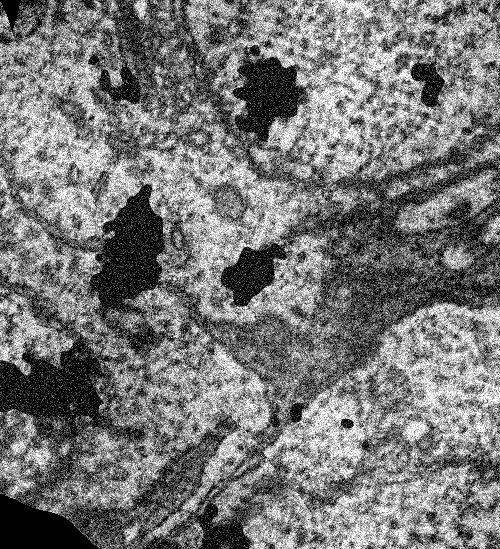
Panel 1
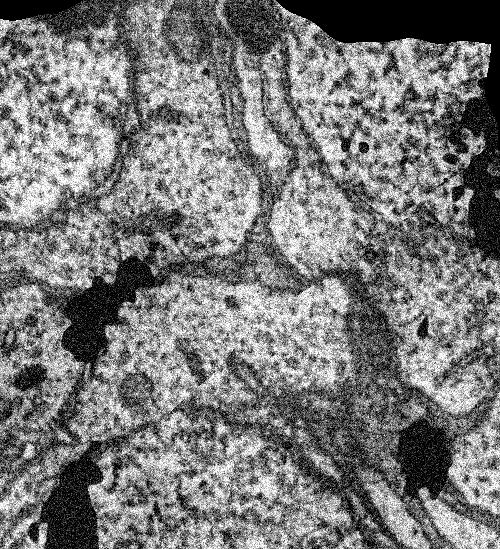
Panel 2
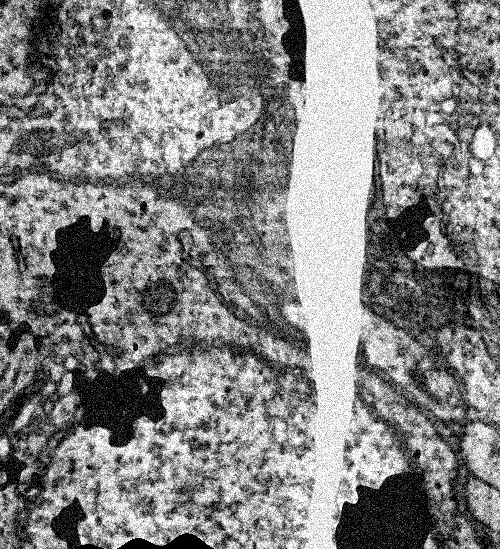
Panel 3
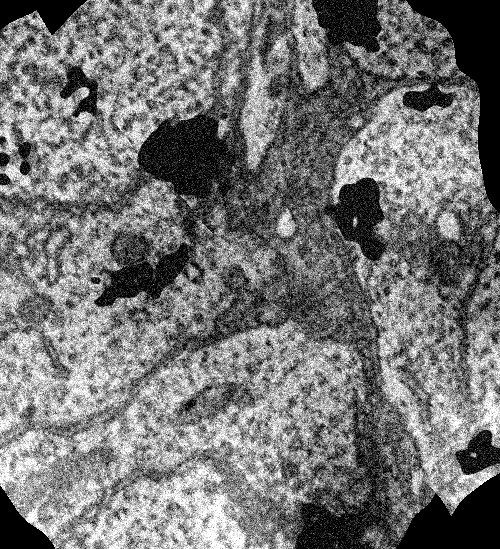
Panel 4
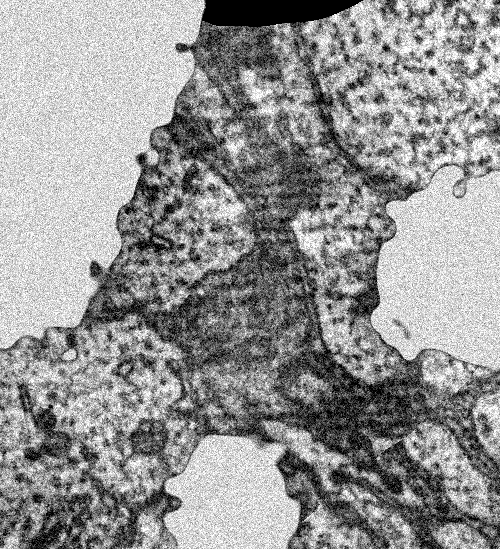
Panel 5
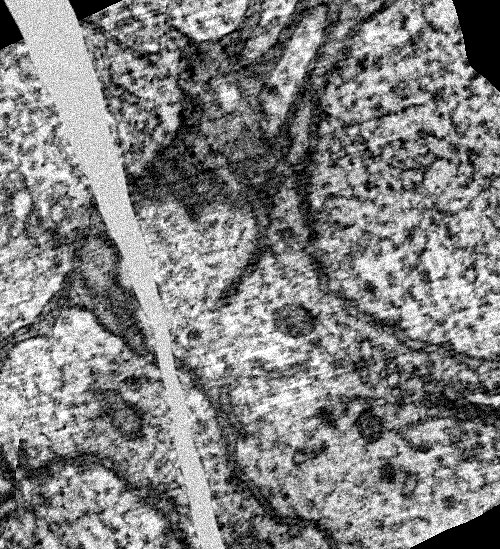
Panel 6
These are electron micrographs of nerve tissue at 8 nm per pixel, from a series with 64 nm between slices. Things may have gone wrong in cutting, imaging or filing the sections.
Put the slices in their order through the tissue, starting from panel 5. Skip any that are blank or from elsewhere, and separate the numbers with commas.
5, 3, 4, 1, 6, 2

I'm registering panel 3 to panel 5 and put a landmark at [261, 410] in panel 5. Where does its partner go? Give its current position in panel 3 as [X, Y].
[260, 282]

